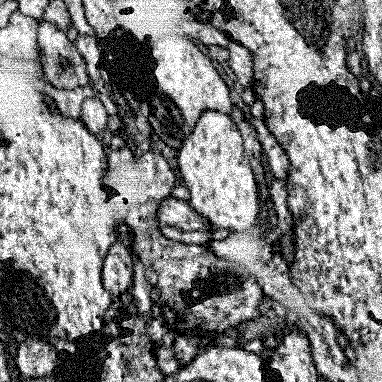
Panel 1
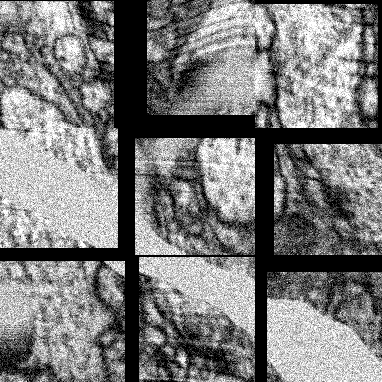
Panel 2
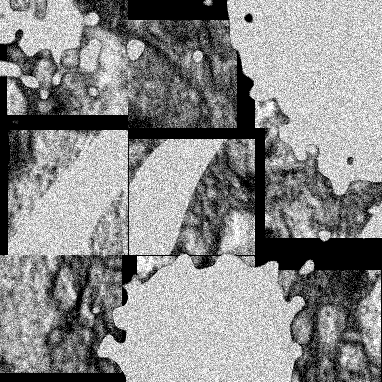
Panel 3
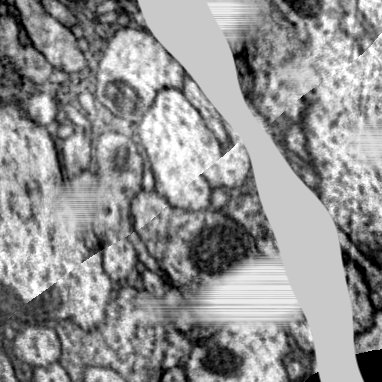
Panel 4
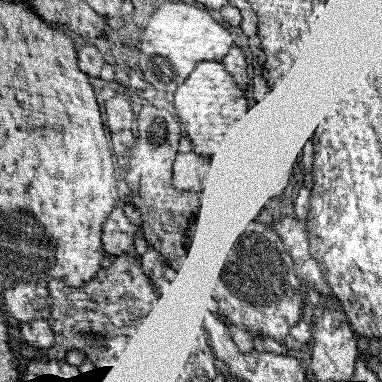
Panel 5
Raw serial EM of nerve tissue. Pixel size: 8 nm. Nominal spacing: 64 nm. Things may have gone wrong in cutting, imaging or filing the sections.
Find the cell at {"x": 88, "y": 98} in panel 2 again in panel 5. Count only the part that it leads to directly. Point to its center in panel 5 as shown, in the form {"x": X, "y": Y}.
{"x": 90, "y": 60}

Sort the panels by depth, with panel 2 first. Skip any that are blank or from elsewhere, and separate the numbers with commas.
2, 3, 1, 4, 5

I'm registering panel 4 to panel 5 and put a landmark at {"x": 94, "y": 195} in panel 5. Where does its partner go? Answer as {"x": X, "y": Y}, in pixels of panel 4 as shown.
{"x": 65, "y": 251}

